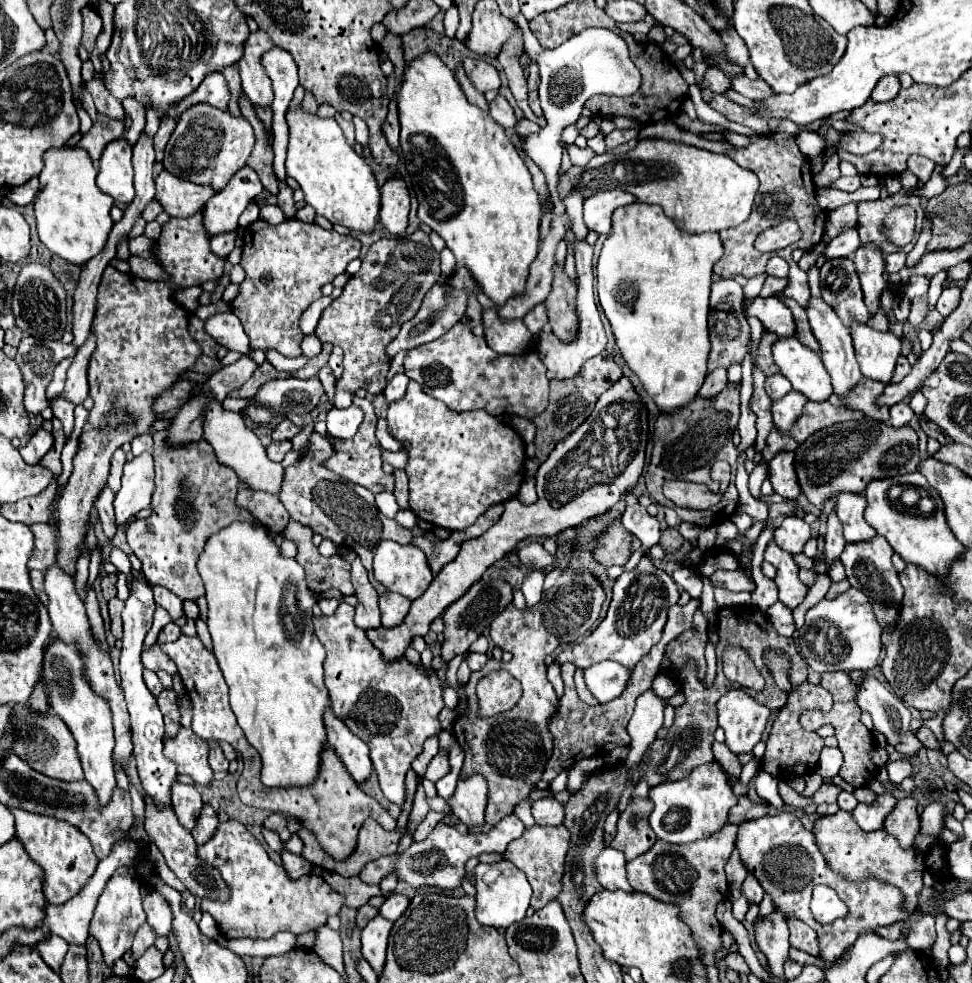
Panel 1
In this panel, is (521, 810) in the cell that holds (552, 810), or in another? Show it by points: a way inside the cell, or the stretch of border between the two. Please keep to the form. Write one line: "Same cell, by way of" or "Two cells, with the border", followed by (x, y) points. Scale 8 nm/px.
Two cells, with the border (534, 803), (532, 807), (532, 817), (535, 819), (535, 824)

